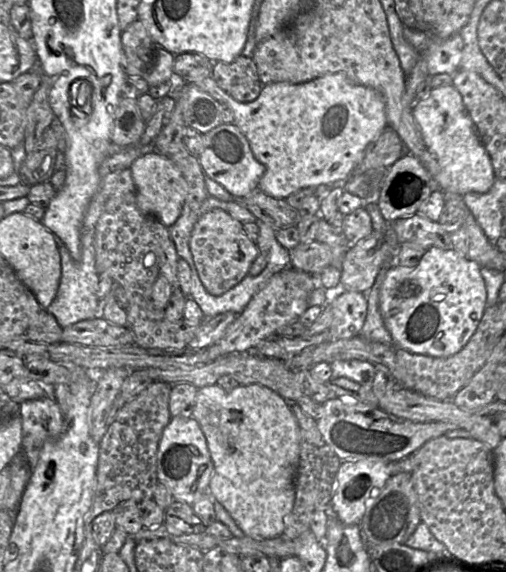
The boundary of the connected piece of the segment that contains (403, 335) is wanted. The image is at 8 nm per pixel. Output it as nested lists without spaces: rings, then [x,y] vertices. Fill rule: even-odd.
[[[431,247],[416,267],[392,265],[380,289],[380,312],[395,346],[415,354],[449,357],[469,342],[487,308],[481,266],[454,249]]]

